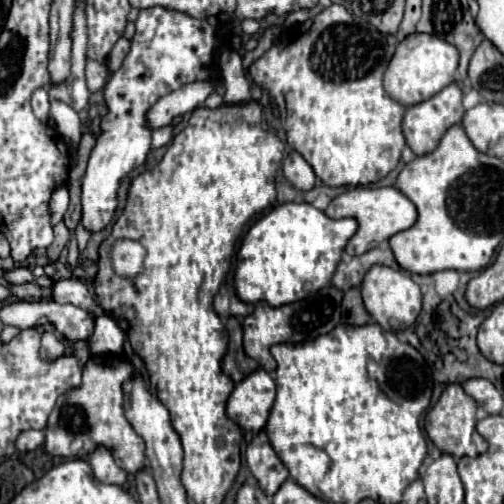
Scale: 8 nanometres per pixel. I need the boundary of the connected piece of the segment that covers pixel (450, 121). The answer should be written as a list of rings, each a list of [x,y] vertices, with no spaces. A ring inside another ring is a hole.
[[[453,82],[449,84],[447,88],[443,88],[439,94],[435,94],[433,98],[421,102],[421,104],[415,104],[415,106],[409,106],[407,112],[405,112],[405,118],[403,118],[403,134],[405,134],[405,140],[407,140],[407,146],[417,154],[417,156],[423,156],[423,154],[429,154],[437,148],[441,136],[447,132],[447,128],[455,126],[455,124],[461,124],[461,118],[465,114],[465,108],[461,104],[461,88]]]

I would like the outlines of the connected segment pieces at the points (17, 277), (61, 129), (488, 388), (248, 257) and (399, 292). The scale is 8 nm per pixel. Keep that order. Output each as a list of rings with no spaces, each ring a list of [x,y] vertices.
[[[15,268],[11,272],[7,272],[7,282],[11,284],[21,284],[21,282],[35,282],[35,276],[27,270],[27,268]]]
[[[51,100],[51,116],[57,122],[57,132],[63,136],[67,144],[79,144],[83,134],[83,124],[79,114],[61,100]]]
[[[485,378],[467,380],[463,384],[463,388],[489,414],[499,414],[501,412],[501,408],[503,408],[503,396],[501,396],[501,392],[489,380],[485,380]]]
[[[287,202],[257,220],[237,252],[235,288],[243,302],[265,300],[271,306],[313,296],[331,282],[343,248],[357,230],[355,218],[333,220],[307,202]]]
[[[375,264],[363,278],[361,294],[363,294],[367,312],[375,318],[375,322],[383,330],[405,330],[417,320],[421,312],[421,288],[411,280],[407,272],[399,272],[399,270]]]

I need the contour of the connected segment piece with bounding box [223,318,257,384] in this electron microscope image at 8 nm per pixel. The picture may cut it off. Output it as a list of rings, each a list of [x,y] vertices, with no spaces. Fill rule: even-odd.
[[[229,318],[225,324],[229,334],[229,350],[223,360],[223,370],[233,378],[233,382],[241,382],[245,376],[249,376],[253,370],[257,370],[257,362],[251,360],[243,352],[243,328],[235,318]]]

